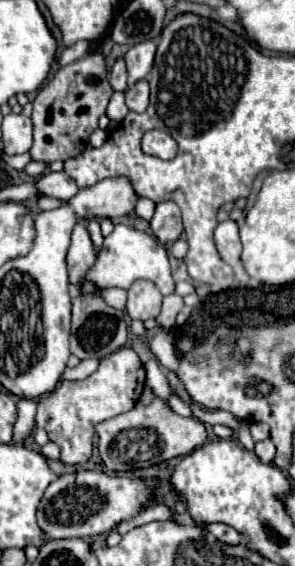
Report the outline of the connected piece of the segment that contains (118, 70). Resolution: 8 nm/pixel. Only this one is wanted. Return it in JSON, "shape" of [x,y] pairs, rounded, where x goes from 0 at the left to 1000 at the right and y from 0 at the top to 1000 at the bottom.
{"shape":[[[393,104],[386,115],[373,118],[373,150],[386,161],[427,161],[427,143],[434,143],[434,129],[427,129],[427,115],[420,104]]]}

